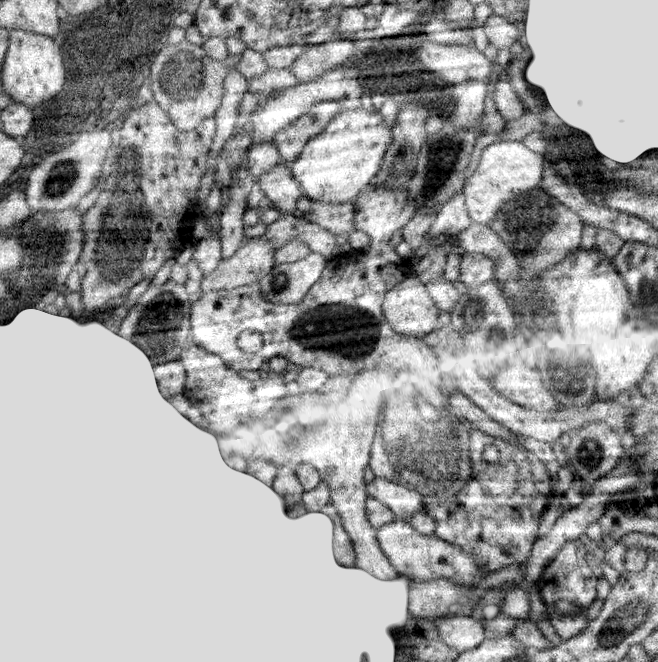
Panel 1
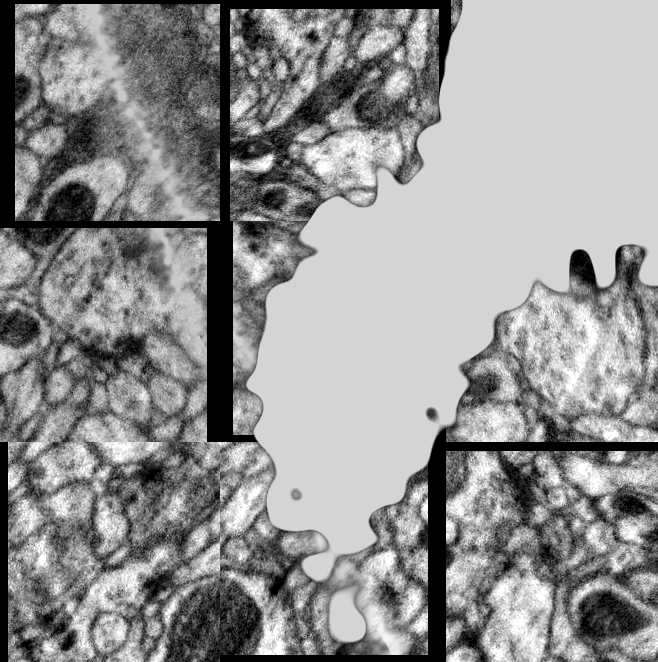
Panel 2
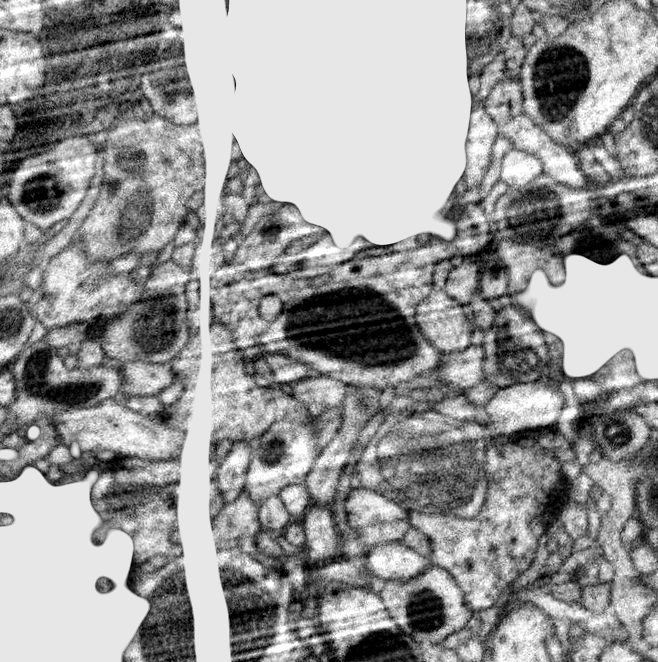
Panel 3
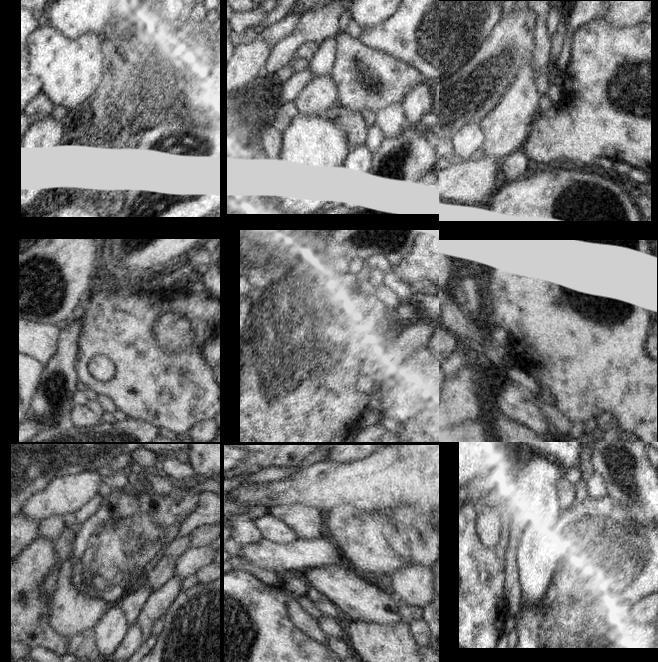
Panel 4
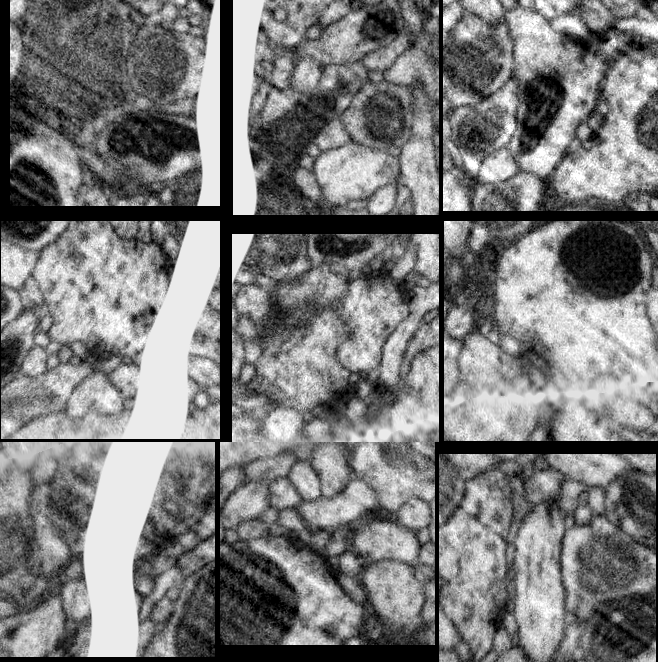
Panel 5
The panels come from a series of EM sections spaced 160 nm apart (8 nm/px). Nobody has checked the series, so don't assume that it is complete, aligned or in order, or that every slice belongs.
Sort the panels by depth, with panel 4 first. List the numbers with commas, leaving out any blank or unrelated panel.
4, 5, 2, 3, 1

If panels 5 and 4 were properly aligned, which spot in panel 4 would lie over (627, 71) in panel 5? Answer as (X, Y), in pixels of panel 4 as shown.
(585, 37)

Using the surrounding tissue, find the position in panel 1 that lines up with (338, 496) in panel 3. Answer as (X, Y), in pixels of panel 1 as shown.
(344, 479)

